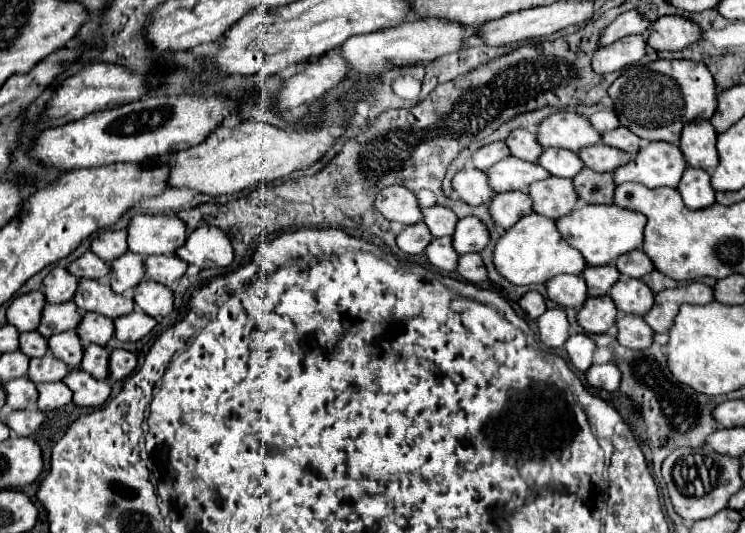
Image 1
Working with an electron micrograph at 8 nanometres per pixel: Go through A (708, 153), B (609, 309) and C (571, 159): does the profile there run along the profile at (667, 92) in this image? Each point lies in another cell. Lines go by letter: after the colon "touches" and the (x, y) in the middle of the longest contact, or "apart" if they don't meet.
A: touches (687, 123)
B: apart
C: apart

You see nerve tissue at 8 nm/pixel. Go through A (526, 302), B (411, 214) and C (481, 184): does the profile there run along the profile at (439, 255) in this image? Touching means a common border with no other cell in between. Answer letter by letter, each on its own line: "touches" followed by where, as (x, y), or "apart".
A: apart
B: apart
C: apart

